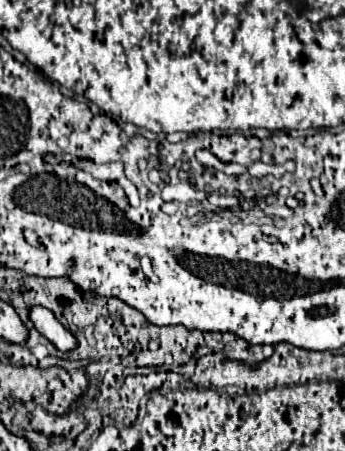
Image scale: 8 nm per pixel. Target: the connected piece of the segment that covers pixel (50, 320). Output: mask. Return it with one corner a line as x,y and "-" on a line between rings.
43,306
31,308
31,320
39,334
43,334
57,350
69,352
77,348
77,338
53,316
51,310
45,310

